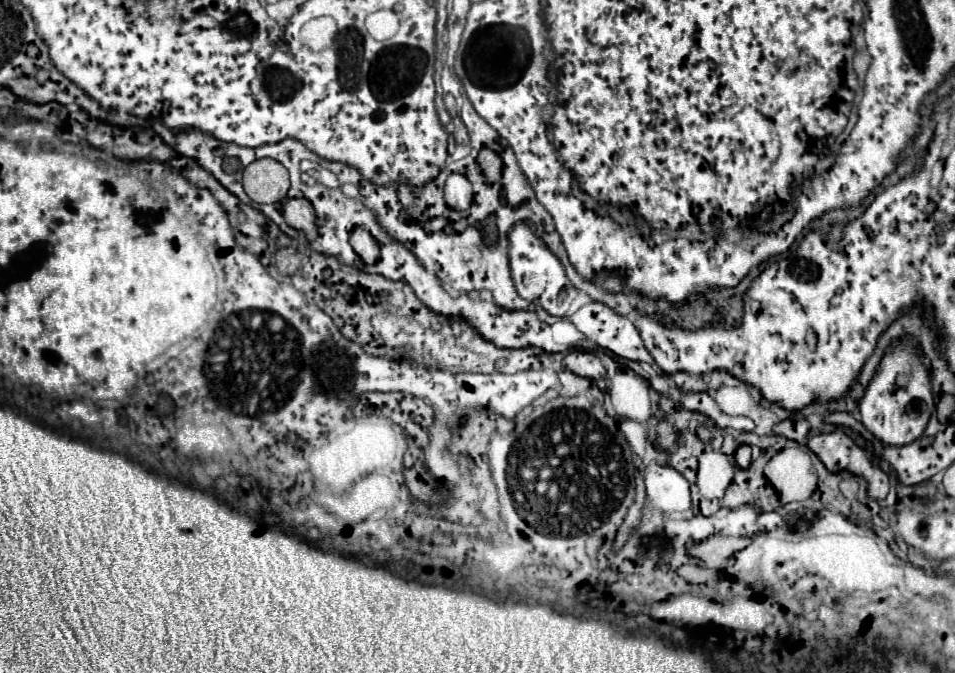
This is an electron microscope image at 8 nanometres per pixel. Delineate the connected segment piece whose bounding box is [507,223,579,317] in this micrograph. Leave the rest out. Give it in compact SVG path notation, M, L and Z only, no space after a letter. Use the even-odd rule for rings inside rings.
M515 223L515 227L507 231L507 239L509 239L509 267L517 293L523 299L541 305L547 313L555 317L565 317L567 309L571 307L579 291L575 291L571 281L567 279L563 265L559 263L559 257L543 243L543 239L539 239L539 235L535 235L535 227L531 227L531 223Z

